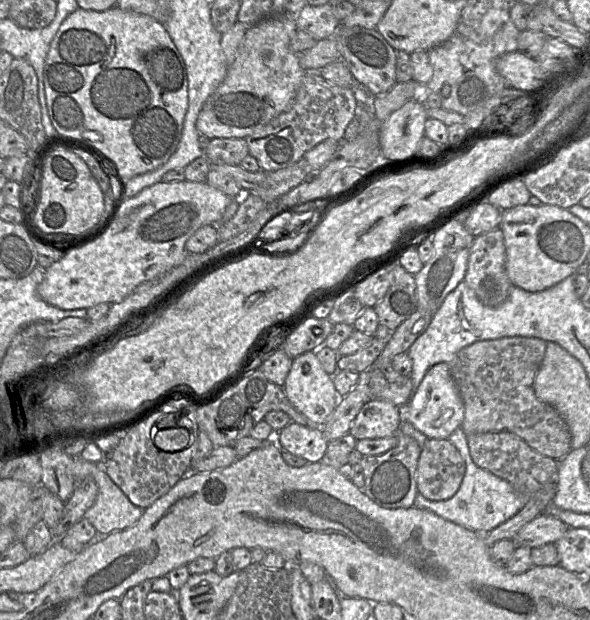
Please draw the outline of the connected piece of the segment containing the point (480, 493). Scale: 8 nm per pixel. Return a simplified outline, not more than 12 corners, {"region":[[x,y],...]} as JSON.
{"region":[[461,427],[448,438],[466,470],[450,499],[416,494],[413,506],[488,533],[529,501],[478,467]]}

